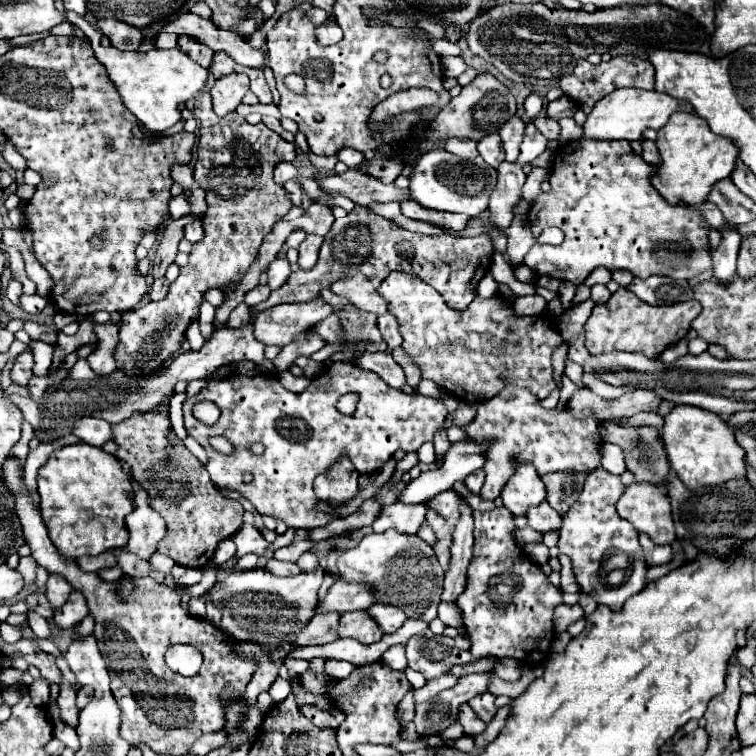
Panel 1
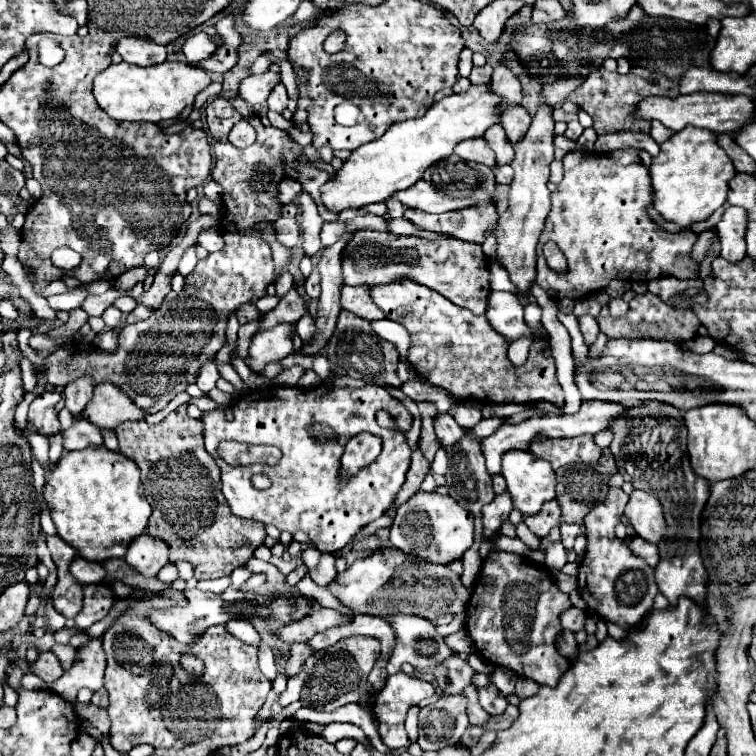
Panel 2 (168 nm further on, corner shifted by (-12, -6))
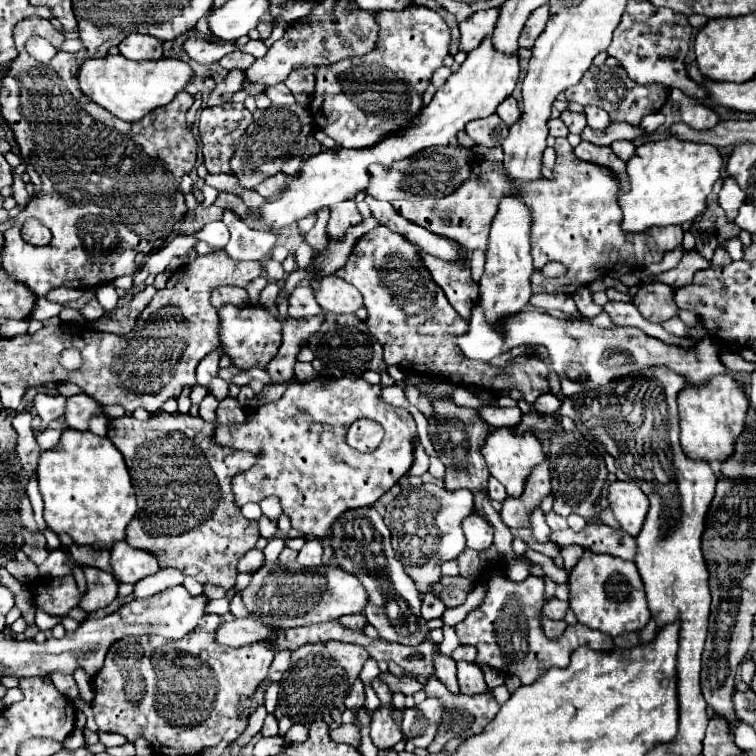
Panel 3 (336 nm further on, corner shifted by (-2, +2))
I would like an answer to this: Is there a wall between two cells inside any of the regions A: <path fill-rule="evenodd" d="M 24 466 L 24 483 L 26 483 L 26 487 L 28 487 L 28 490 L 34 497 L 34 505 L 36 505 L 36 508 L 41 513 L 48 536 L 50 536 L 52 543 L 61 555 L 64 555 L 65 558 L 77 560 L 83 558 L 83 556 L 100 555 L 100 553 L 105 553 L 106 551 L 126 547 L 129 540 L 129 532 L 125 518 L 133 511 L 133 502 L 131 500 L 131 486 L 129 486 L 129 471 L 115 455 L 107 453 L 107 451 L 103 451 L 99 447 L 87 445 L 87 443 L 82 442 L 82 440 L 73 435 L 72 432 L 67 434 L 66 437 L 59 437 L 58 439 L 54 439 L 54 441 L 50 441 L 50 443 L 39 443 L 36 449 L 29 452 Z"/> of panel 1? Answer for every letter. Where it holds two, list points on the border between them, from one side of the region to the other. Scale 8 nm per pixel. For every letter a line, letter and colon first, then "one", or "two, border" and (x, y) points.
A: two, border (82, 442), (67, 444), (57, 448), (37, 469), (36, 490), (39, 495), (39, 509)

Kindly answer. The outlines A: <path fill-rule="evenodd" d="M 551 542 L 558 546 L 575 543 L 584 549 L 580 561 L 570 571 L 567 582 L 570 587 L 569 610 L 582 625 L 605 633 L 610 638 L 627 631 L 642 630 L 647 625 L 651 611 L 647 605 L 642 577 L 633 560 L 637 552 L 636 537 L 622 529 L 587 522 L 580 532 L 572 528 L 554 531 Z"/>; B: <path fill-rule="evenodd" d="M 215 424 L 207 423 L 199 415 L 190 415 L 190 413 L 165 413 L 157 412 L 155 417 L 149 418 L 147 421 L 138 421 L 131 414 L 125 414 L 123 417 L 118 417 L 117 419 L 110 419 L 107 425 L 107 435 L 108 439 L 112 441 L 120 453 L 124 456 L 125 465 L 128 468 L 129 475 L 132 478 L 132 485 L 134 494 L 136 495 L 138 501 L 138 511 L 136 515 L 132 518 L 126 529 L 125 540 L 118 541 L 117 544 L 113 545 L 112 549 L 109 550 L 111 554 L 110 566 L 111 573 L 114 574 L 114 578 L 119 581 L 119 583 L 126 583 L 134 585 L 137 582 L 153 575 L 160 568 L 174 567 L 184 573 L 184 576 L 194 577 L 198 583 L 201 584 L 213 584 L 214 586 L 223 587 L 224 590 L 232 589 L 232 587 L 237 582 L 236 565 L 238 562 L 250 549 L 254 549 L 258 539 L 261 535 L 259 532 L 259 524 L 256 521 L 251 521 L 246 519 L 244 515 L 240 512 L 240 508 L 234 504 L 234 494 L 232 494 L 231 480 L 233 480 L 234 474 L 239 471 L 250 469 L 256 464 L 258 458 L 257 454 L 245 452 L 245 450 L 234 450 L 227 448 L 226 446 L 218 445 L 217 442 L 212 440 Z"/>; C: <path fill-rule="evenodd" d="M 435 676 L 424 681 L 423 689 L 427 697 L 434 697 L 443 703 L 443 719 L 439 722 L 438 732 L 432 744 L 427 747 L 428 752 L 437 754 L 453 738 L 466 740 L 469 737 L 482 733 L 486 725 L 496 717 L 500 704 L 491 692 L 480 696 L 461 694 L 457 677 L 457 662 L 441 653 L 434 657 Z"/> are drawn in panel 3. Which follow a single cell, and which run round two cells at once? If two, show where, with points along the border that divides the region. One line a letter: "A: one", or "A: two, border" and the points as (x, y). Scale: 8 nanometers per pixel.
A: two, border (584, 550), (588, 548), (594, 552), (605, 552), (632, 560)
B: two, border (125, 539), (132, 547), (151, 552), (161, 567)
C: two, border (434, 676), (452, 692), (461, 694)

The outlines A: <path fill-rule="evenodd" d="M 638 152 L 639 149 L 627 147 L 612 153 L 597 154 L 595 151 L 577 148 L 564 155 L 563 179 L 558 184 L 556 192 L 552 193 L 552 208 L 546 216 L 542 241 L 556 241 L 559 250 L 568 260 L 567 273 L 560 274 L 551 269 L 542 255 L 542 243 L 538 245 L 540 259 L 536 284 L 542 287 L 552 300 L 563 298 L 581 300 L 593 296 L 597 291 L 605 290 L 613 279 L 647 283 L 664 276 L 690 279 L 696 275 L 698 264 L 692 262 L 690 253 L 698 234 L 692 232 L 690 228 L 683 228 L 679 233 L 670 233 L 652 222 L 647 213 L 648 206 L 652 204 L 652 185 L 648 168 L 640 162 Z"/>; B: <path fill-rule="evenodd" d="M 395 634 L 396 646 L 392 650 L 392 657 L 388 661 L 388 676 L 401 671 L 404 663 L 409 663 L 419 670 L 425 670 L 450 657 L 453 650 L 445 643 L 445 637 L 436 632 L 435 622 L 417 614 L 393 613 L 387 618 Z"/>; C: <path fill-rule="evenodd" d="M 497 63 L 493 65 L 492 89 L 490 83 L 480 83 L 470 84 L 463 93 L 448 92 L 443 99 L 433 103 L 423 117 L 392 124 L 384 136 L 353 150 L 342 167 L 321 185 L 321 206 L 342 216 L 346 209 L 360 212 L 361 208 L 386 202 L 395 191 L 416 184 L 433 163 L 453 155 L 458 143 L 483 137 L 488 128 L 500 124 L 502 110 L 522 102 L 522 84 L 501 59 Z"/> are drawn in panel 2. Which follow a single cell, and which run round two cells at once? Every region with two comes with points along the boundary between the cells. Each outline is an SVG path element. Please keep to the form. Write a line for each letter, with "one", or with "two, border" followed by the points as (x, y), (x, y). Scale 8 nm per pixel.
A: one
B: one
C: two, border (491, 90), (502, 97), (504, 102), (503, 109)

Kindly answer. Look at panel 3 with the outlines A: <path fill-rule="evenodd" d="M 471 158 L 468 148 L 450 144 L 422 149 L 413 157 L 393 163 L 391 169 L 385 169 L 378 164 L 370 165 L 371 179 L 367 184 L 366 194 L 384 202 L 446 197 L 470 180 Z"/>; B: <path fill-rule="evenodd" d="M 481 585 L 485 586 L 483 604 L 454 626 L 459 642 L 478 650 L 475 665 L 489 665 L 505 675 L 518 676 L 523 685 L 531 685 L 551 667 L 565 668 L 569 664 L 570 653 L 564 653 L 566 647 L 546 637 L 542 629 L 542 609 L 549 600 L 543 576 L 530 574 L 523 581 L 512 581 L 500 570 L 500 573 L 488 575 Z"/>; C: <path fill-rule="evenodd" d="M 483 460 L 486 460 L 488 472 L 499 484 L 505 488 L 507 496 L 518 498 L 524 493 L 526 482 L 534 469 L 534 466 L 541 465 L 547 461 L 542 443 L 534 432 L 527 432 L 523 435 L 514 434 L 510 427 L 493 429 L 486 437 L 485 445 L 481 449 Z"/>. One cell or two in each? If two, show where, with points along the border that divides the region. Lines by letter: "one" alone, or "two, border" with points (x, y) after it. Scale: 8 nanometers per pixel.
A: one
B: one
C: one

